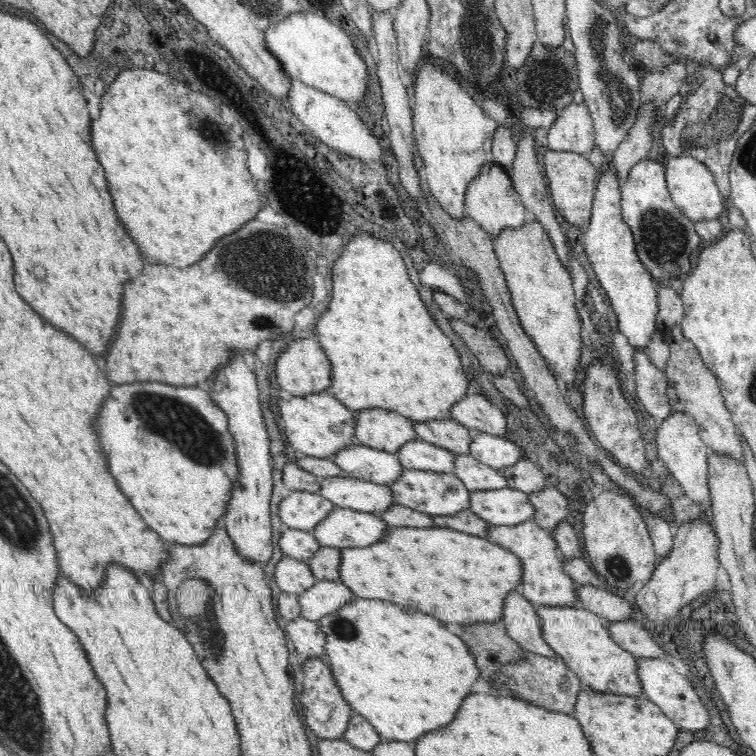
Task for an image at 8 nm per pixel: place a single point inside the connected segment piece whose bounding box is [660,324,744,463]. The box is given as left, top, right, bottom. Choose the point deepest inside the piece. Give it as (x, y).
(692, 388)

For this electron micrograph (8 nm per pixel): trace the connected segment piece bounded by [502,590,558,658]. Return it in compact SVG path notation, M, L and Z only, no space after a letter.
M520 590L507 594L502 621L510 638L524 650L545 657L558 657L543 639L536 606L524 598Z

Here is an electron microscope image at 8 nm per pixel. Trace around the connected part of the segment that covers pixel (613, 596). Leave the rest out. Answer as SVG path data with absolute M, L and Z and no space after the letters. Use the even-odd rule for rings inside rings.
M578 585L577 606L597 614L606 623L630 620L634 611L632 606L620 597L620 593L607 587Z

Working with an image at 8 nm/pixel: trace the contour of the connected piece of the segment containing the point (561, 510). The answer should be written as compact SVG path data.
M545 487L540 492L527 495L535 510L532 519L544 530L553 532L559 522L570 516L572 506L568 505L568 499L556 487Z

